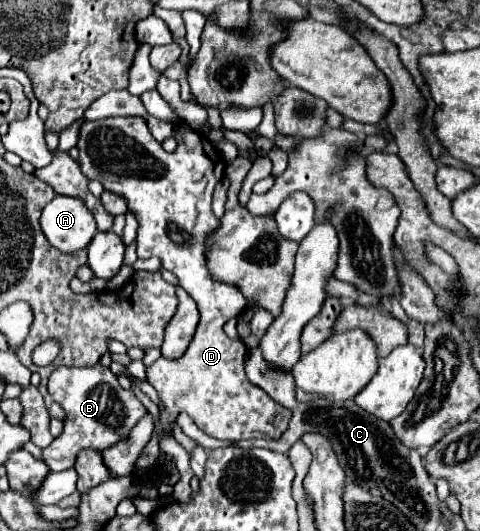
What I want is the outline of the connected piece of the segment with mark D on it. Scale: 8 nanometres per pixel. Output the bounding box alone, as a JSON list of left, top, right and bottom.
[77,118,291,458]

